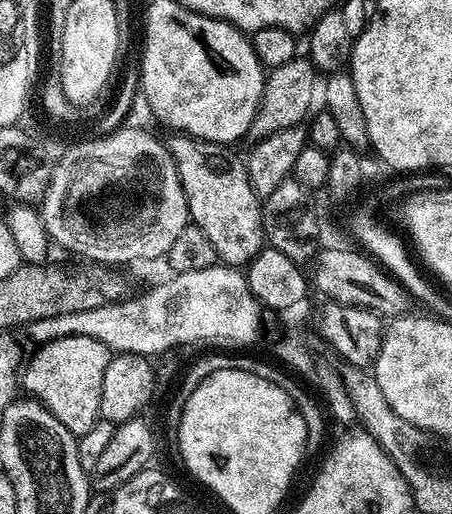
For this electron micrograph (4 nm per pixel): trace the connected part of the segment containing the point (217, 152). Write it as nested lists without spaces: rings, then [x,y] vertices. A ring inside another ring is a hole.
[[[173,134],[170,139],[172,159],[176,162],[178,175],[184,186],[188,202],[188,218],[198,229],[210,237],[216,250],[217,260],[230,267],[244,269],[254,256],[266,245],[261,196],[256,194],[249,179],[249,168],[243,158],[235,155],[231,146],[211,143],[205,139],[193,139],[190,135]]]

